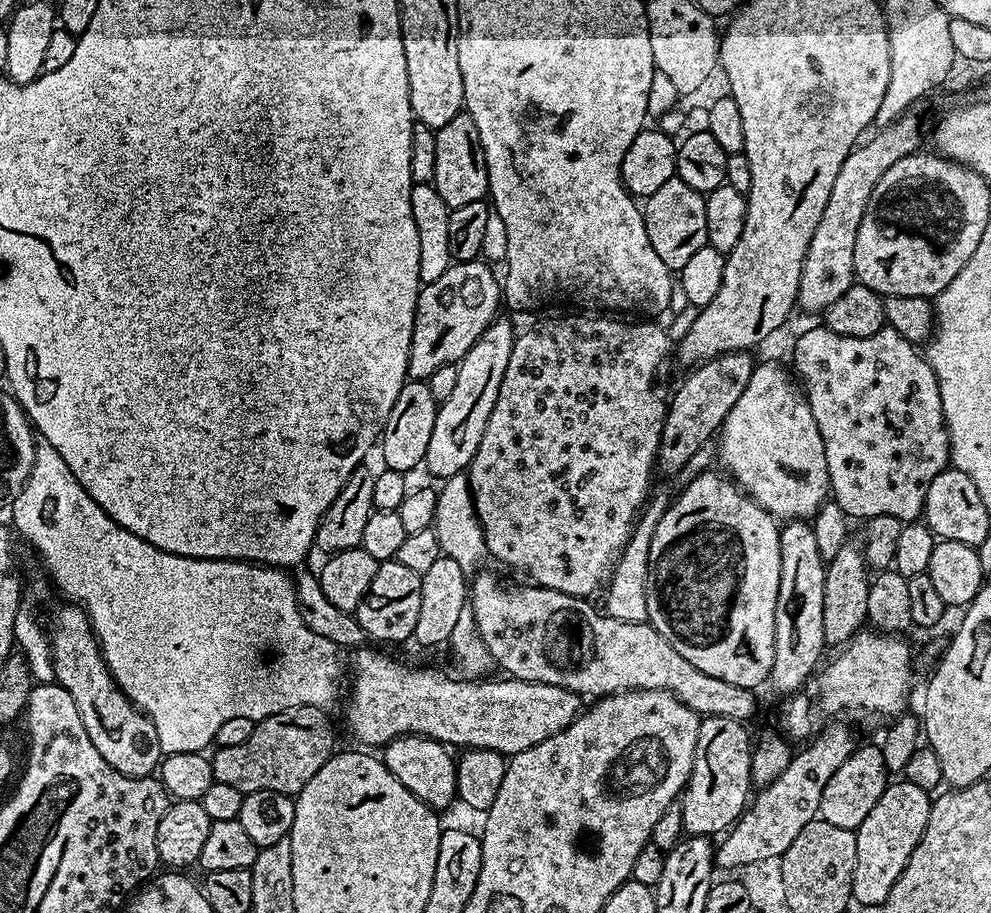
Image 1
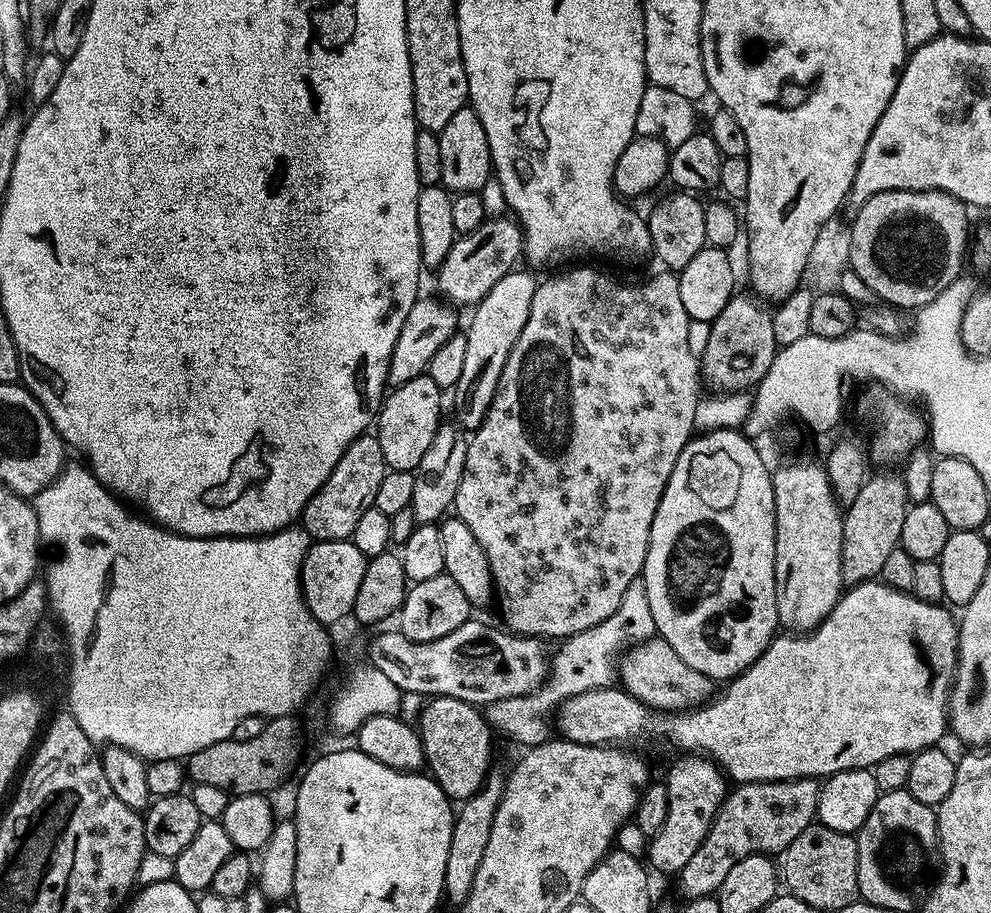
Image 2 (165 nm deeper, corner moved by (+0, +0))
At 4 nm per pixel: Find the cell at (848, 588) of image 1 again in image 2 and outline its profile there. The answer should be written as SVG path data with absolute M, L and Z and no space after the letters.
M880 470L869 475L868 481L858 490L858 498L846 505L842 526L842 576L847 587L879 577L887 556L898 547L902 522L910 507L907 486L903 475L892 470Z

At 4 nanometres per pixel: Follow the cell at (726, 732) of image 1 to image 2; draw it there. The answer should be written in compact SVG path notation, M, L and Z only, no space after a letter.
M684 754L672 764L668 772L666 783L670 794L670 810L666 814L666 823L656 836L648 841L646 860L653 869L660 872L679 874L694 858L694 850L702 846L718 810L722 806L724 797L730 791L729 781L726 779L719 764L703 754Z

